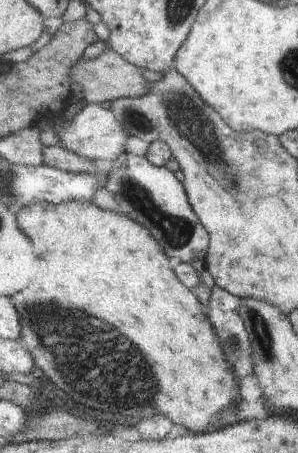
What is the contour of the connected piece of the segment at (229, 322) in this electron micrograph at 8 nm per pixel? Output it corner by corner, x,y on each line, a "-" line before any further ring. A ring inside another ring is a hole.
215,284
206,310
240,382
245,376
254,374
252,341
239,314
241,306
241,297
231,295

